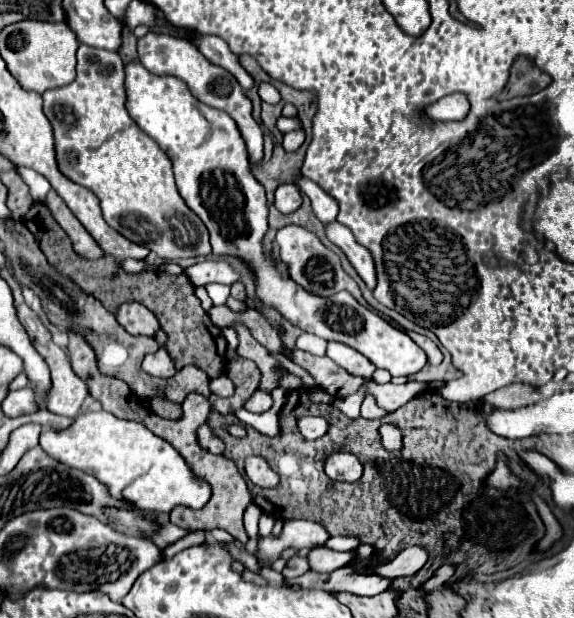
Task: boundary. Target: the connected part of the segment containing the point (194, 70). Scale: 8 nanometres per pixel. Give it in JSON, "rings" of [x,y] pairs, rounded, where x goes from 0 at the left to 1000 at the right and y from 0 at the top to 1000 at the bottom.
{"rings":[[[260,52],[253,61],[242,65],[242,97],[246,104],[267,117],[267,120],[294,120],[294,123],[308,123],[315,126],[329,146],[336,149],[336,155],[378,178],[395,181],[416,204],[416,214],[430,233],[430,246],[434,246],[434,259],[441,265],[448,265],[451,259],[458,259],[458,210],[455,204],[441,194],[437,188],[437,162],[427,155],[423,142],[416,139],[416,133],[409,129],[406,120],[399,120],[395,113],[389,113],[385,107],[368,104],[333,68],[326,65],[312,65],[301,58],[280,58],[280,55],[267,55]]]}

